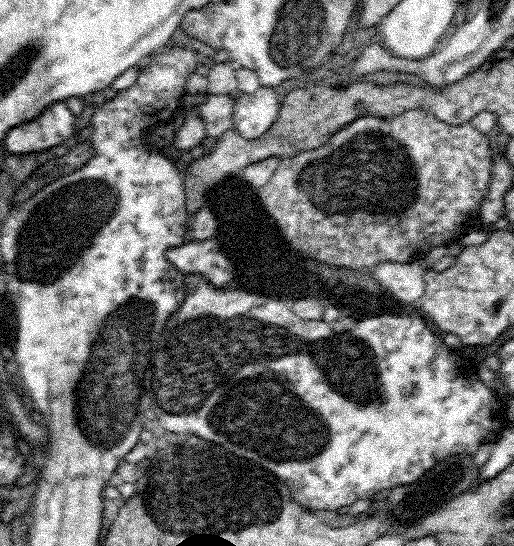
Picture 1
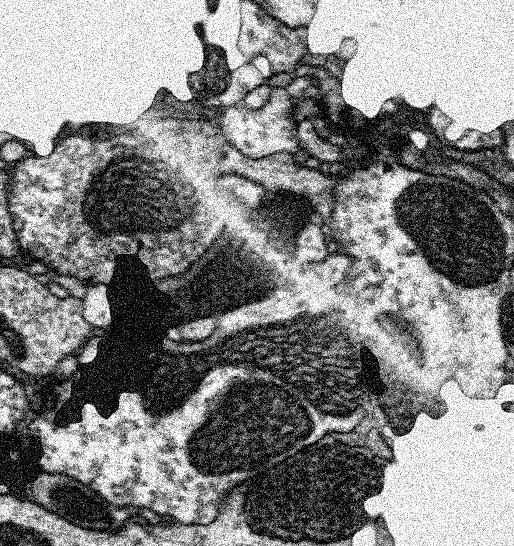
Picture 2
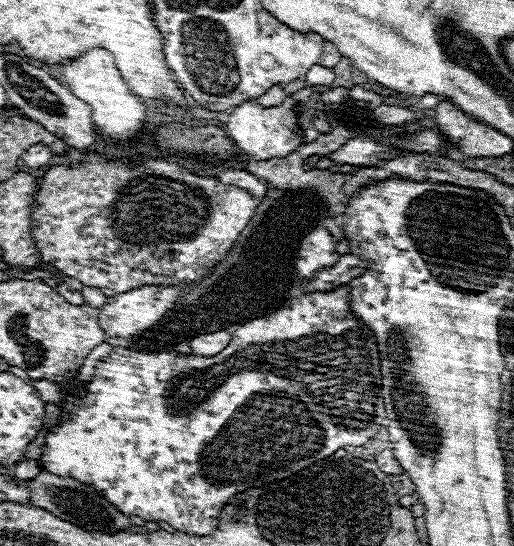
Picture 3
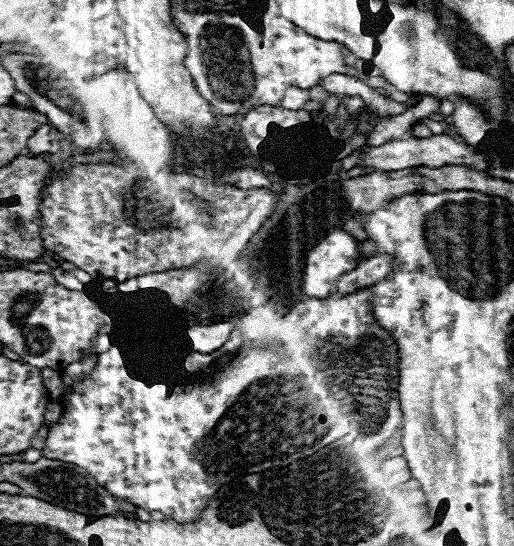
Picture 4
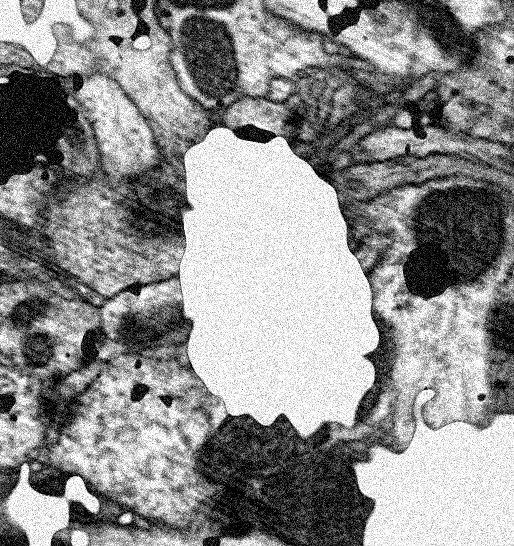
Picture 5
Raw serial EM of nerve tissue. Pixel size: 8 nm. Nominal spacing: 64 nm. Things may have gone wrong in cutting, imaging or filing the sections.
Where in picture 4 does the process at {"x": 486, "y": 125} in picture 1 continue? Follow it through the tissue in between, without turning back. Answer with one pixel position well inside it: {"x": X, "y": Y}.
{"x": 45, "y": 140}

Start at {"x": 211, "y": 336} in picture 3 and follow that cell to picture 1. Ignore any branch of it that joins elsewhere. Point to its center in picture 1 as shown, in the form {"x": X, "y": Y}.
{"x": 307, "y": 309}

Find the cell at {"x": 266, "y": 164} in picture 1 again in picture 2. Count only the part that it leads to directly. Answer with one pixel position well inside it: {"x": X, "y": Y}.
{"x": 249, "y": 193}

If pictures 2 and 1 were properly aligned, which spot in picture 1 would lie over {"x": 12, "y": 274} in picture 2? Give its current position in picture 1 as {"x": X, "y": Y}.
{"x": 490, "y": 241}

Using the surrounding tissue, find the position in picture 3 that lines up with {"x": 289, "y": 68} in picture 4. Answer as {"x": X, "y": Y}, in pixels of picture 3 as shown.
{"x": 272, "y": 61}

